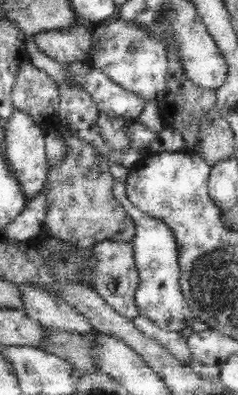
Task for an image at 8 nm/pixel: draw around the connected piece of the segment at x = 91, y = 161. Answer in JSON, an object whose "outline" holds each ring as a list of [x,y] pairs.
{"outline":[[[67,125],[58,128],[60,138],[66,142],[64,159],[50,166],[44,192],[48,205],[44,223],[48,234],[80,248],[91,248],[106,239],[131,241],[135,234],[133,219],[119,201],[114,198],[114,177],[110,174],[111,161],[95,150],[89,143],[80,141],[67,130]]]}

